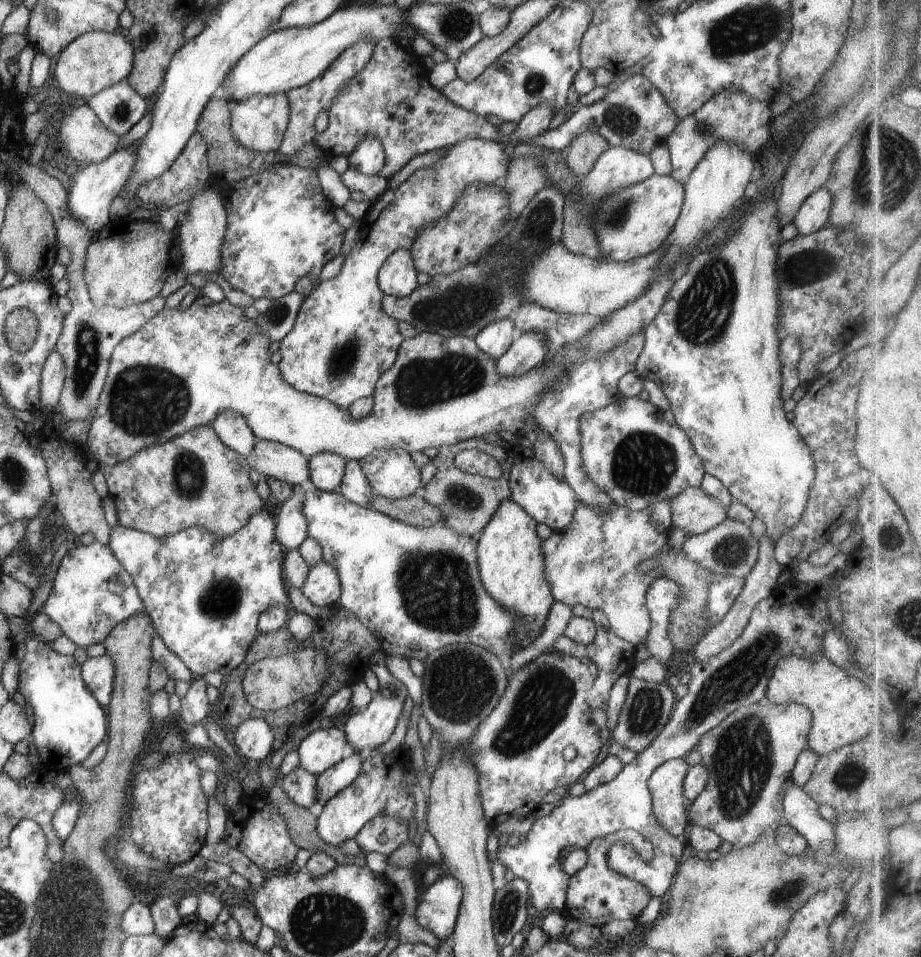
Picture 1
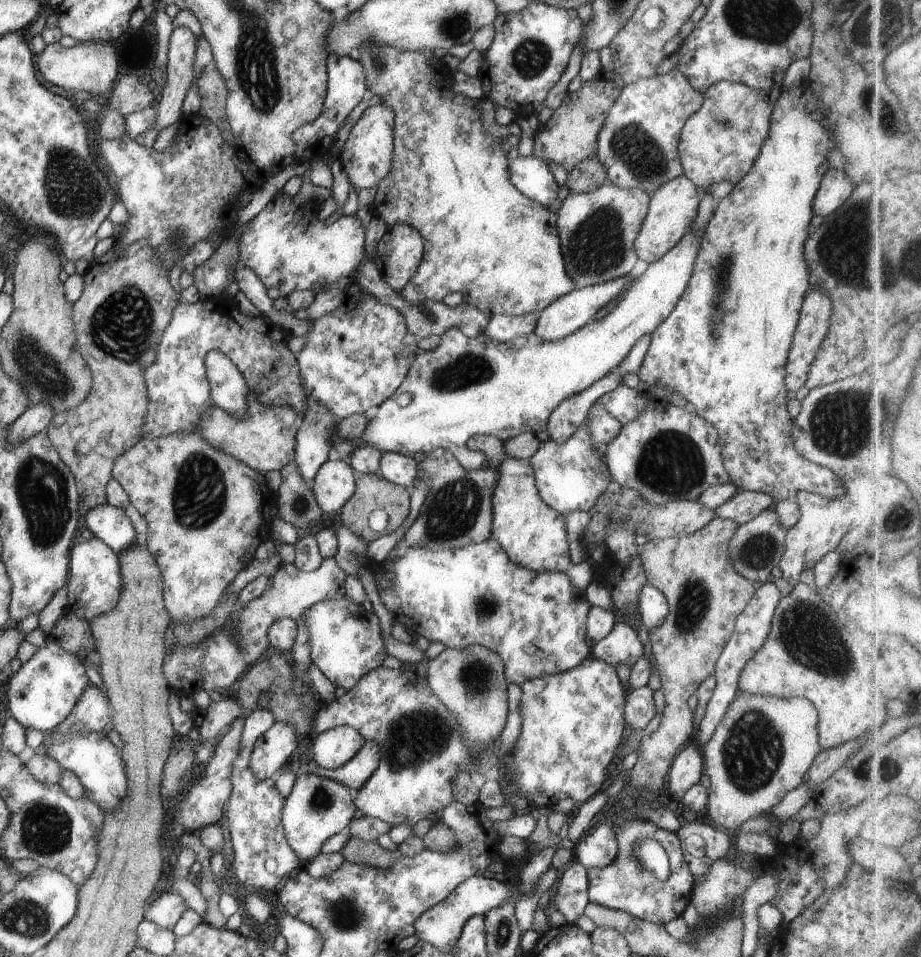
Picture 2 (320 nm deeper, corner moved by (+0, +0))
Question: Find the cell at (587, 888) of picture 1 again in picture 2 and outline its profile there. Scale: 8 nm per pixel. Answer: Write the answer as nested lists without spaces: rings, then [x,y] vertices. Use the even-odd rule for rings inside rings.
[[[628,819],[616,828],[618,856],[612,864],[604,868],[587,868],[588,898],[596,903],[614,910],[624,911],[634,918],[665,925],[680,917],[691,902],[691,894],[695,887],[694,876],[684,859],[677,833],[656,826],[646,819]],[[642,839],[652,839],[661,844],[669,856],[669,875],[666,880],[658,880],[652,871],[644,868],[637,859],[635,845]]]

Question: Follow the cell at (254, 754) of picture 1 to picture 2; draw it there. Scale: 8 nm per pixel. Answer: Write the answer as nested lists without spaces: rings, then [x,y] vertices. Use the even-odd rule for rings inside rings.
[[[276,721],[256,739],[249,762],[256,780],[270,779],[274,772],[280,773],[280,768],[296,750],[298,737],[295,724]]]

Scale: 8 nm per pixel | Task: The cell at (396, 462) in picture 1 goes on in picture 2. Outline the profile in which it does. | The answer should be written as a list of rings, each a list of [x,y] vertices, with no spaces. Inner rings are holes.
[[[383,452],[378,474],[388,482],[411,488],[417,477],[418,463],[412,455]]]

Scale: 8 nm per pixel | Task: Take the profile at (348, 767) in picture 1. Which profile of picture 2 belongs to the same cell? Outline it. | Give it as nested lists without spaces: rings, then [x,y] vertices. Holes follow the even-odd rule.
[[[300,771],[292,792],[285,798],[281,821],[288,844],[302,866],[311,863],[321,853],[321,848],[328,838],[347,830],[356,814],[354,795],[353,790],[335,780],[309,771]]]

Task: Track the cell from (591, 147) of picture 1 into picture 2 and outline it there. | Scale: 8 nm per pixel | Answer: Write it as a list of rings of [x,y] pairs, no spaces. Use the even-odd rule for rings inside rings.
[[[588,157],[569,172],[566,186],[568,186],[569,192],[586,194],[594,192],[606,182],[608,180],[604,165],[597,157]]]

